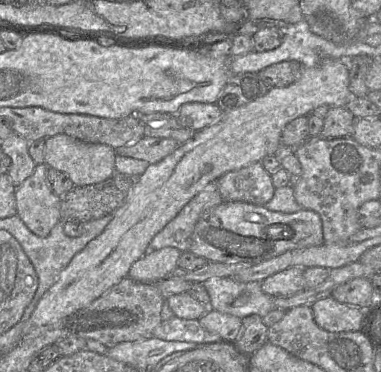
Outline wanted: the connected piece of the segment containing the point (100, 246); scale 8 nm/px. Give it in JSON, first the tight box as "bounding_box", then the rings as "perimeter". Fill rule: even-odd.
{"bounding_box":[23,58,352,337],"perimeter":[[[327,58],[316,66],[304,68],[298,80],[286,87],[273,87],[262,97],[231,111],[222,112],[219,121],[196,131],[187,142],[161,161],[150,164],[138,177],[129,198],[118,208],[103,232],[78,252],[60,272],[55,283],[39,300],[23,328],[23,337],[35,329],[55,323],[88,306],[112,286],[128,276],[132,264],[148,251],[152,238],[207,184],[218,180],[227,172],[238,170],[264,157],[275,155],[282,146],[280,137],[284,127],[300,116],[308,116],[319,106],[346,106],[352,97],[349,90],[349,69],[345,60]]]}

